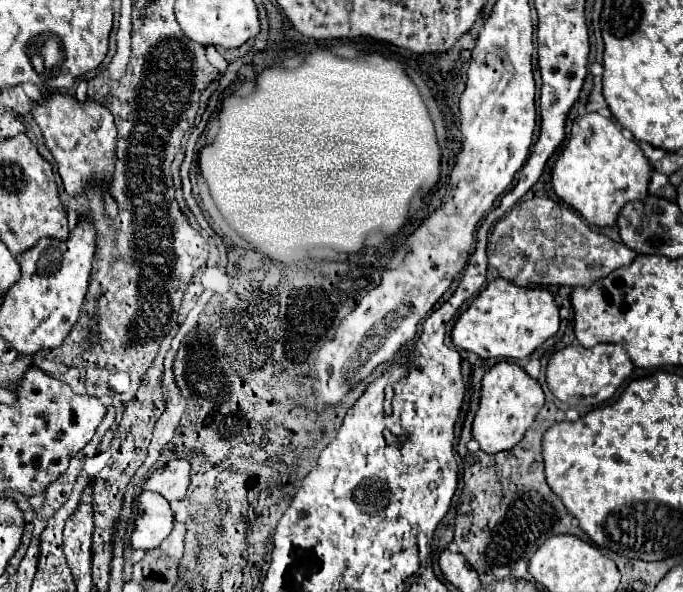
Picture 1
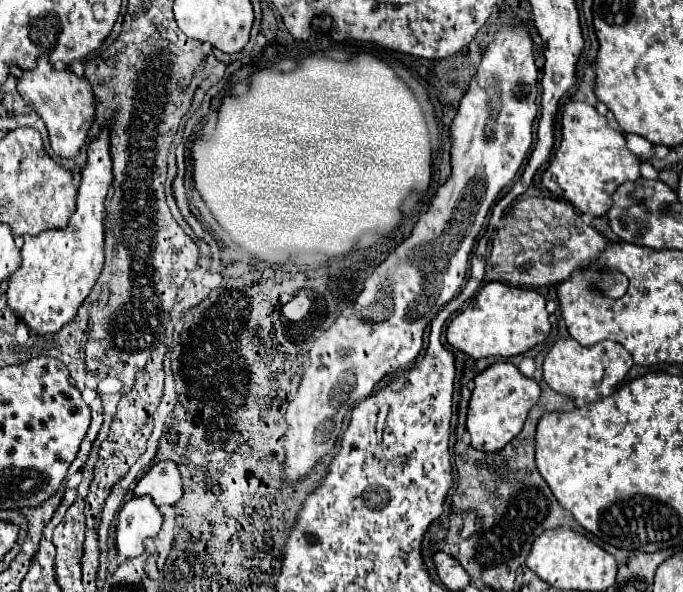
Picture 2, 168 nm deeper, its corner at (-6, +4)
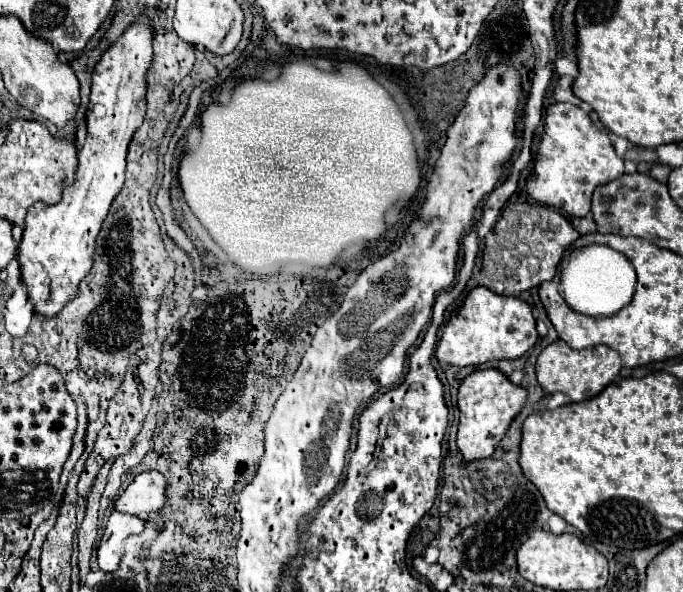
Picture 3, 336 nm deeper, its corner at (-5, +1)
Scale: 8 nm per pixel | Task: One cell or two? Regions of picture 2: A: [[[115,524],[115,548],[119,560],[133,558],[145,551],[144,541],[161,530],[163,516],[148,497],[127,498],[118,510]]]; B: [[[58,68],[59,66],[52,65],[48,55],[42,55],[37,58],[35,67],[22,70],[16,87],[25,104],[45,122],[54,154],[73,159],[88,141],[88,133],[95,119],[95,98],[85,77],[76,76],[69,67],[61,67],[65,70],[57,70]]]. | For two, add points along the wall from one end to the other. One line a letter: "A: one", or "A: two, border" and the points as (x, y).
A: one
B: one

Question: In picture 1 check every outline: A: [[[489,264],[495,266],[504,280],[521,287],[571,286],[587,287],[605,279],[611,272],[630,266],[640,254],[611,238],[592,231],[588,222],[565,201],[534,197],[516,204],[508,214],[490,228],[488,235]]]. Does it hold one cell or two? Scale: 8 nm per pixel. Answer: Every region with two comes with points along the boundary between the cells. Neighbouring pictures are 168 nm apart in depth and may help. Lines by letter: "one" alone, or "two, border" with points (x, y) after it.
A: one

